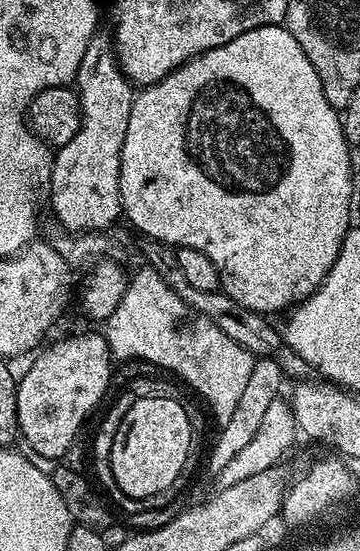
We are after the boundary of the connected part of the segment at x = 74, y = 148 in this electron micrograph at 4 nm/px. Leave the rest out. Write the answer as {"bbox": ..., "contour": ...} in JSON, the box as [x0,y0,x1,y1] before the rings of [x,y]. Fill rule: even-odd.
{"bbox":[47,34,135,232],"contour":[[[94,34],[87,44],[75,79],[81,99],[81,127],[67,145],[54,153],[53,170],[47,179],[49,206],[67,232],[105,232],[123,214],[121,153],[123,140],[127,140],[127,120],[131,120],[135,90],[117,63],[110,39],[103,34]]]}

